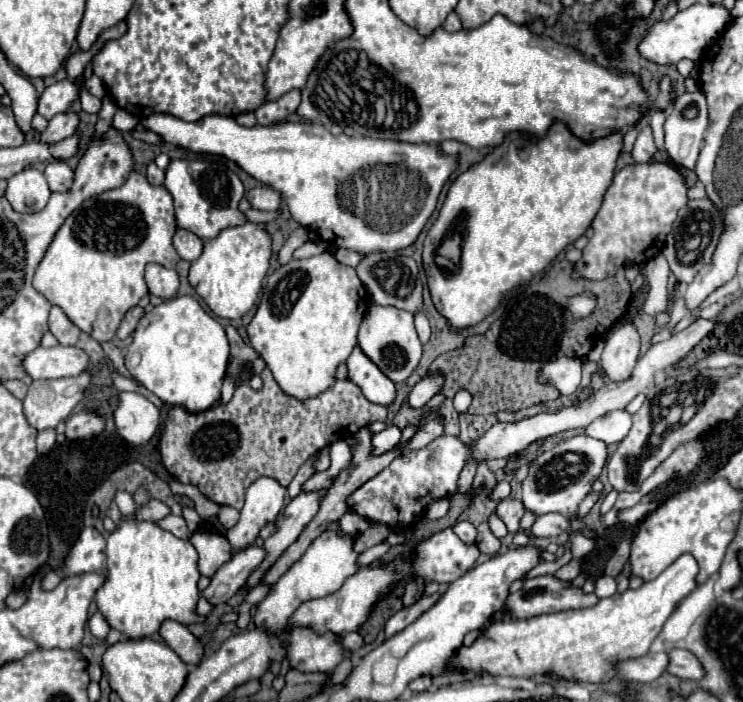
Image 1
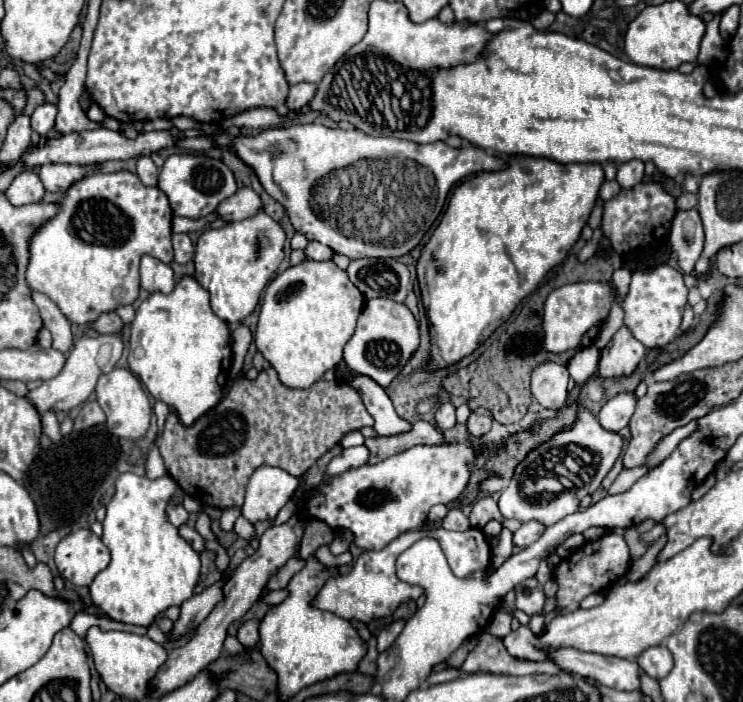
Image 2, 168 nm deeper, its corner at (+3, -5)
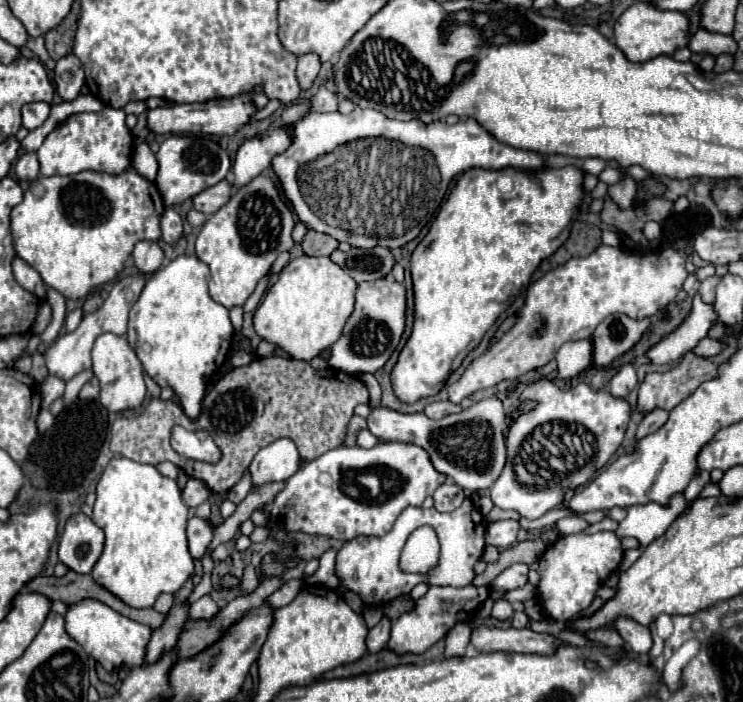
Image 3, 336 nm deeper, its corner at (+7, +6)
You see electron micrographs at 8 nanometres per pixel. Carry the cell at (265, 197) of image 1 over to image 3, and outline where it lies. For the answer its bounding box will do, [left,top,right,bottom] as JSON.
[193,179,233,217]

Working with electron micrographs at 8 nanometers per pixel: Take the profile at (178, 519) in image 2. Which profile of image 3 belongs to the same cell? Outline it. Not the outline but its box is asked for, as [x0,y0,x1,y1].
[181,479,211,507]

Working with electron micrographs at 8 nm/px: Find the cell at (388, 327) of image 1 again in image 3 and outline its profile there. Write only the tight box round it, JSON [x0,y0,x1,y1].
[329,279,405,375]

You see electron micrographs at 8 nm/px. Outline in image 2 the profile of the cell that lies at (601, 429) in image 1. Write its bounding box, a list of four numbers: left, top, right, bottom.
[597,392,637,432]

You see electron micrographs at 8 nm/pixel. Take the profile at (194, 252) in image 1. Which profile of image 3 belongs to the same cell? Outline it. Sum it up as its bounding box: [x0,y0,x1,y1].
[161,209,183,245]

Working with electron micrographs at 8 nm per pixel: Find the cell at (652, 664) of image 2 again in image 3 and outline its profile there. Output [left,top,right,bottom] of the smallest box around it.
[615,619,653,657]

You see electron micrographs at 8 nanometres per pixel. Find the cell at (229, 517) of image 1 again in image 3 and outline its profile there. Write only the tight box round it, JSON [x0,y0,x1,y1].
[227,471,251,505]

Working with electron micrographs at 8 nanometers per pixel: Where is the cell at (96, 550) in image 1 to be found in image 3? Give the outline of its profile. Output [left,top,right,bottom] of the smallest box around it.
[59,513,103,573]

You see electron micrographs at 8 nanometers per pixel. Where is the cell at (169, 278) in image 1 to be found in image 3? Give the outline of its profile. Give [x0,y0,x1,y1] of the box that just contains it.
[133,241,165,275]

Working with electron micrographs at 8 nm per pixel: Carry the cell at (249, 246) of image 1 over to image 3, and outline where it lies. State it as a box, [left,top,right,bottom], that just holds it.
[195,175,293,309]

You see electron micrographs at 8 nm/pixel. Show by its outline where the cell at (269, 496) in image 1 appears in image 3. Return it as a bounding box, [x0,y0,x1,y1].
[249,439,299,487]

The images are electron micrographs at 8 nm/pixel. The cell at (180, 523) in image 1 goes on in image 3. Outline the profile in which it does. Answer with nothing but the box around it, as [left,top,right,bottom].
[187,517,213,559]

